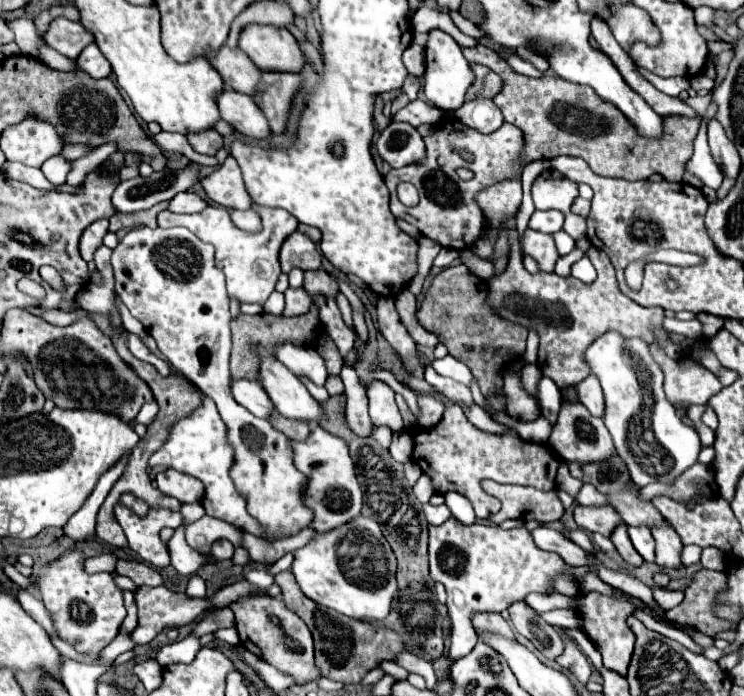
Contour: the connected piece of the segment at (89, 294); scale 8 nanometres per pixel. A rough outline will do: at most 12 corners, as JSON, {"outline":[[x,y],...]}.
{"outline":[[112,249],[94,253],[98,285],[82,287],[76,301],[112,339],[124,325],[114,303]]}

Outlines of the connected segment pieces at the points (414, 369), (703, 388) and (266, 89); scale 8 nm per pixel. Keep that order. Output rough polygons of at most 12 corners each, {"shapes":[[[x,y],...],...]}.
{"shapes":[[[378,297],[377,326],[402,355],[406,369],[422,377],[416,343],[394,309],[394,299]],[[694,361],[660,365],[672,403],[706,405],[722,383]],[[262,71],[254,101],[282,133],[298,73]]]}

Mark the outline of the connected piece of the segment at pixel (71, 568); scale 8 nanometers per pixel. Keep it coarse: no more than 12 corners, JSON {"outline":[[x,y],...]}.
{"outline":[[80,551],[42,567],[56,633],[92,659],[126,617],[110,573]]}

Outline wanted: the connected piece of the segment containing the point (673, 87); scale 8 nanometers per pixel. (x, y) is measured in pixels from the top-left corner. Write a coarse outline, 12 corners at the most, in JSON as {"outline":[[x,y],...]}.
{"outline":[[646,69],[638,71],[658,91],[678,97],[686,90],[694,97],[687,77],[662,79]]}

